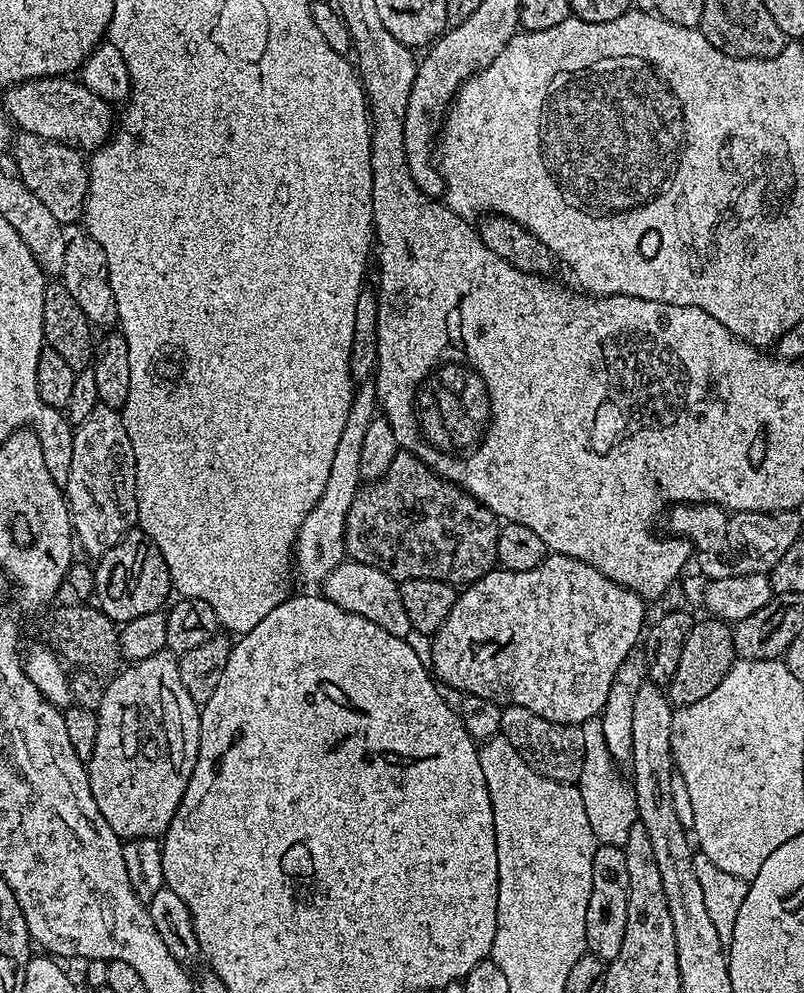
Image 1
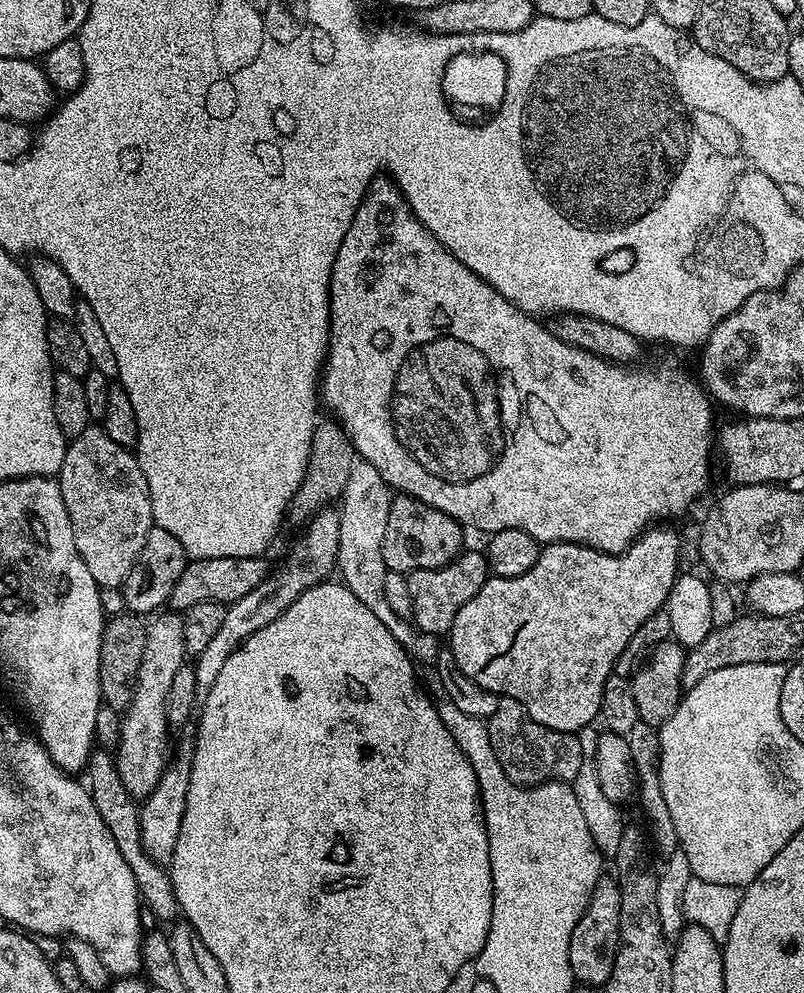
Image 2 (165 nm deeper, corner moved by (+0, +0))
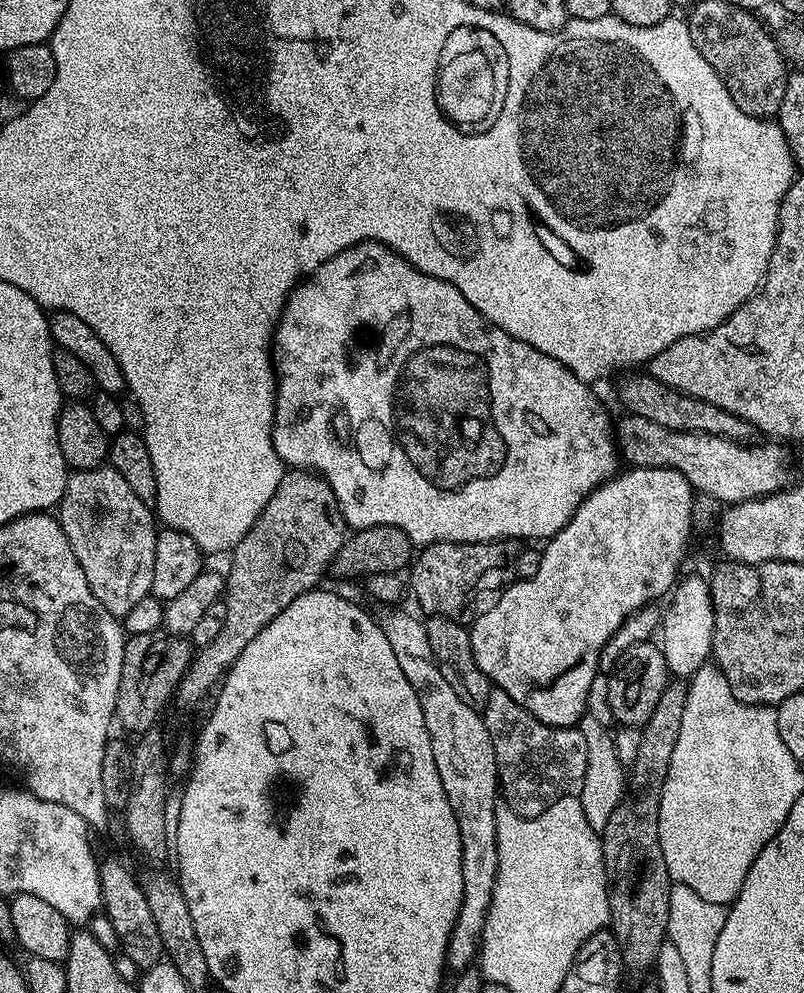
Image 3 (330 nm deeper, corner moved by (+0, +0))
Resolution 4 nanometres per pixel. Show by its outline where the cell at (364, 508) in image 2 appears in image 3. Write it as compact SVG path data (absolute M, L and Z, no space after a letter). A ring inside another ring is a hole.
M384 606L379 609L378 623L382 634L390 641L394 649L394 658L398 658L398 667L410 686L414 686L414 694L418 694L418 706L422 706L422 718L426 718L426 734L430 734L430 746L434 746L434 766L438 766L438 774L442 778L442 790L446 790L446 798L450 802L450 810L454 810L454 818L458 822L458 834L462 838L462 906L458 910L458 918L454 922L454 930L450 930L448 958L446 961L453 973L459 974L477 959L480 950L482 930L486 926L486 914L490 906L490 898L494 890L494 882L498 874L498 844L495 842L495 820L498 809L498 777L496 759L494 758L494 742L490 742L490 730L486 730L483 715L477 709L466 706L453 688L442 678L438 666L432 661L430 638L426 638L426 626L419 615L411 616L408 612L399 612L396 606Z

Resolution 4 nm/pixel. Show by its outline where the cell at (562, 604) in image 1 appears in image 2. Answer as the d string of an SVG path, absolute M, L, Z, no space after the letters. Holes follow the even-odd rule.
M668 526L649 527L639 540L631 544L625 552L618 553L617 556L588 548L585 544L545 544L538 554L538 562L534 562L534 566L530 566L530 570L526 570L526 574L522 574L518 578L489 575L482 590L478 590L478 594L474 594L474 598L470 598L470 602L466 602L466 606L462 606L462 610L458 610L457 616L454 617L452 631L446 636L447 647L454 654L456 664L462 670L462 674L466 674L466 678L478 682L478 686L495 692L499 697L514 698L514 702L522 705L526 714L530 714L530 718L534 718L534 722L542 722L542 726L550 726L550 730L579 733L581 731L579 728L586 727L592 719L596 720L601 715L603 688L606 686L607 679L614 673L618 658L622 654L622 650L626 650L626 642L630 642L634 630L638 630L638 626L642 626L642 622L646 622L646 618L650 618L650 614L661 611L667 605L668 595L680 572L678 566L679 544L680 536L672 533Z

